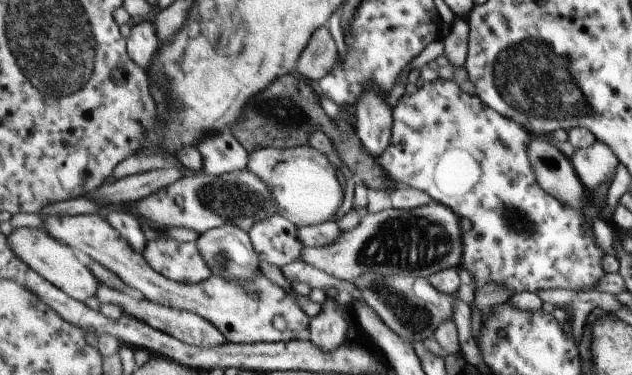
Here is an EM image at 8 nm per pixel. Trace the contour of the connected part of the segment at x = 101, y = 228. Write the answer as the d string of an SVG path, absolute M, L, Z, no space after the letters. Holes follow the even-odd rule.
M98 214L76 216L46 216L42 218L48 233L69 247L80 250L94 262L104 265L109 271L118 275L129 292L133 292L152 301L174 308L187 310L216 325L222 334L236 344L276 344L293 340L309 340L311 319L300 307L297 295L284 291L272 279L268 279L260 270L253 278L226 280L225 276L213 274L206 282L184 284L173 281L156 272L146 261L145 256L133 251L129 241L109 223L106 217ZM274 315L282 315L286 328L278 331L274 327Z

